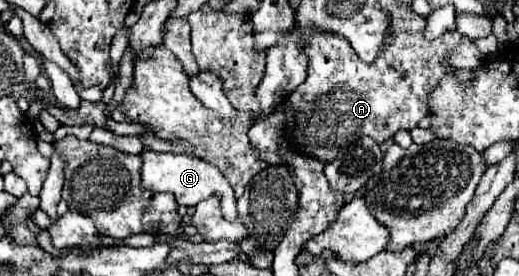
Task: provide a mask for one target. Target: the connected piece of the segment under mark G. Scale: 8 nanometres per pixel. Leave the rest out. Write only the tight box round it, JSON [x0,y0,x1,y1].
[141,148,237,216]

